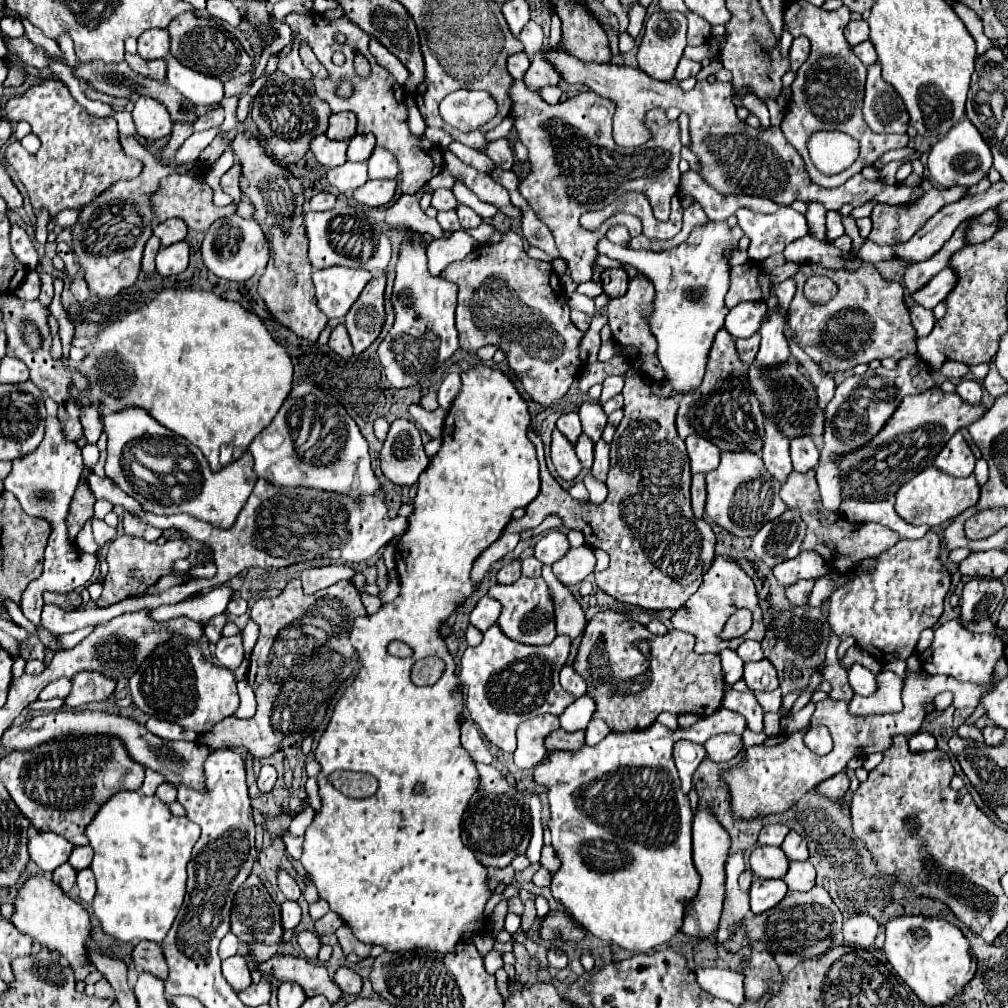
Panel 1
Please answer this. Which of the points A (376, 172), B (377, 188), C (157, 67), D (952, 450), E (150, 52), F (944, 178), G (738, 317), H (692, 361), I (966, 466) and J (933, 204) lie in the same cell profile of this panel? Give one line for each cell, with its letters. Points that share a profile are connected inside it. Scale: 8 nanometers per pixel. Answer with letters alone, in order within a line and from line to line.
A
B
C
D I
E
F
G
H
J

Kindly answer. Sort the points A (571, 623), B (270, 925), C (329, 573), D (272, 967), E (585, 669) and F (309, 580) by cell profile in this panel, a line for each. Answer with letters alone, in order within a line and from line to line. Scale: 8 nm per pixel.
A
B
C F
D
E

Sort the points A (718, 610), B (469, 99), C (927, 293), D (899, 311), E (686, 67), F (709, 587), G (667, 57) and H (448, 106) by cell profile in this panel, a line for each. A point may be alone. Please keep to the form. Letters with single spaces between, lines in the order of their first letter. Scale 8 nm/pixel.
A F
B H
C
D
E
G

